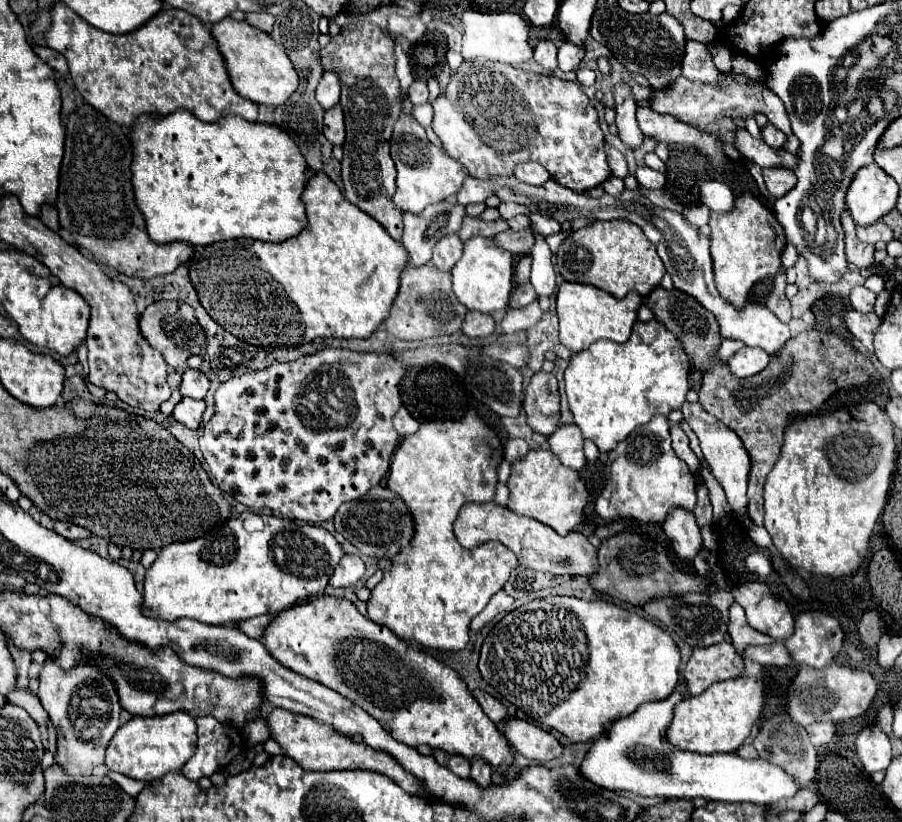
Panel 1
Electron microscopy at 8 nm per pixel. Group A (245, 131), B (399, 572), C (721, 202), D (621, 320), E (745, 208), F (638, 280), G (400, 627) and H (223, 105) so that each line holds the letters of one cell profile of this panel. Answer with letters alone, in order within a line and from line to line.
A
B G
C
D
E
F
H

